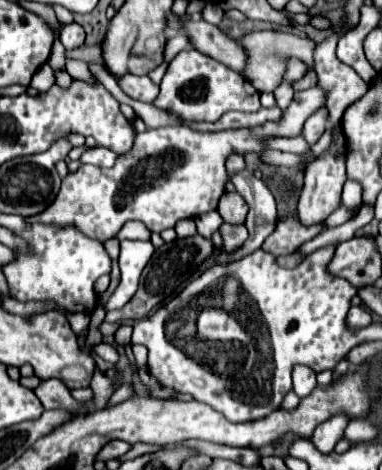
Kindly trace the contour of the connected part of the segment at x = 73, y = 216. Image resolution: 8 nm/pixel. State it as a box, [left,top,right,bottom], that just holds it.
[33,88,323,240]

